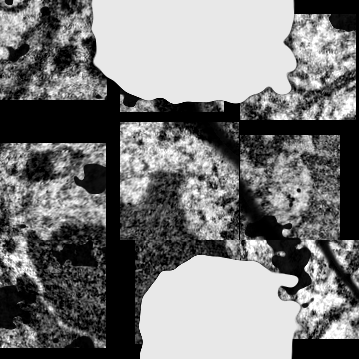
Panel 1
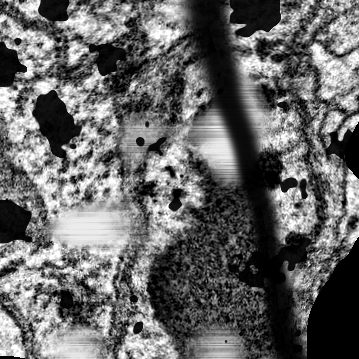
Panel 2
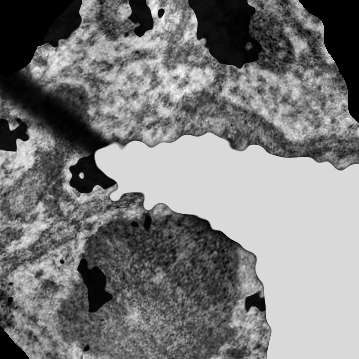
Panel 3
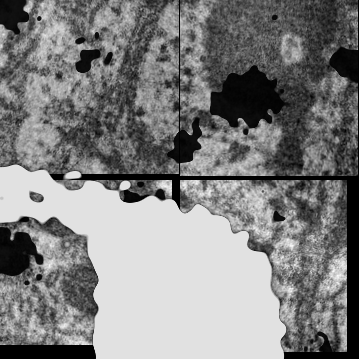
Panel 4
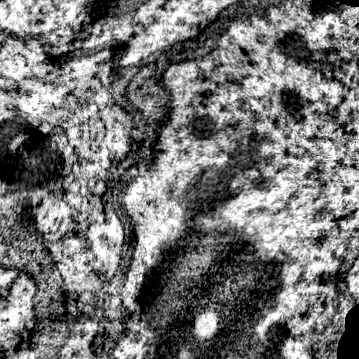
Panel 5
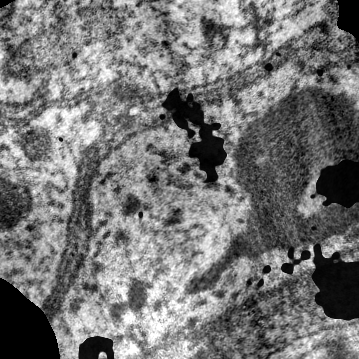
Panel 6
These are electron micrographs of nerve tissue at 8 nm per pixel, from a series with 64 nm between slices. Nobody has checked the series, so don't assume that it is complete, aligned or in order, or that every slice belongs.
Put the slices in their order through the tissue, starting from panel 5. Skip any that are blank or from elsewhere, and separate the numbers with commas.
5, 3, 2, 1, 6, 4

